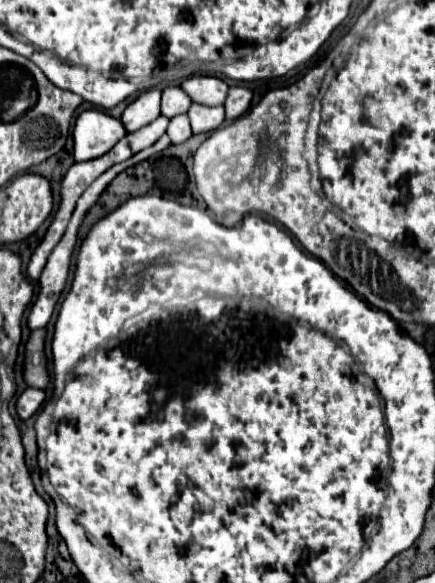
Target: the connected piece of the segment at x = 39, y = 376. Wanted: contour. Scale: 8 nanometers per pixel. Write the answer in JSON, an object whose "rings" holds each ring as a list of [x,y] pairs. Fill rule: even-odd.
{"rings":[[[45,329],[31,331],[31,337],[27,341],[25,349],[25,381],[29,387],[43,385],[39,389],[45,389],[49,383],[49,371],[47,371],[47,357],[45,357]]]}

